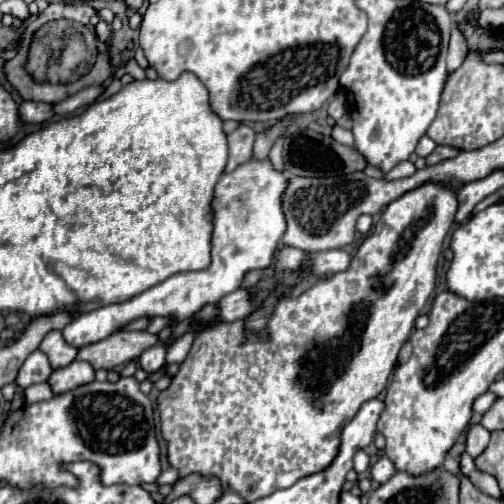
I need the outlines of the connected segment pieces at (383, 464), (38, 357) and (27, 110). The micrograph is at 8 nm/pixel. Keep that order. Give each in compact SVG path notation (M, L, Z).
M380 457L372 467L372 479L378 483L388 481L388 477L392 477L392 473L396 473L396 467L392 465L392 461L388 461L388 457Z
M34 351L34 353L28 355L28 359L24 361L24 365L20 367L16 383L20 387L28 387L32 383L44 383L44 381L48 381L50 373L52 373L52 367L48 363L46 353Z
M24 101L20 107L20 119L26 123L44 123L54 115L50 103L34 103Z

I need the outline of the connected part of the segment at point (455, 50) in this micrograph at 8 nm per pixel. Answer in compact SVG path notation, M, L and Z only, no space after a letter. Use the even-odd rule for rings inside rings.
M454 27L452 31L452 39L450 39L450 49L448 49L448 75L454 73L462 63L464 63L464 57L468 55L468 45L464 41L464 37L460 35L460 31Z

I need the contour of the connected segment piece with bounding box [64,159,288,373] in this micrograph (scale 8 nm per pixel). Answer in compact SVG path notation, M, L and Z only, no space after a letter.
M248 161L238 165L232 173L220 177L214 189L212 199L212 215L214 215L214 229L212 229L212 263L204 271L190 271L190 273L176 273L170 279L162 281L160 285L136 295L126 303L114 303L92 313L82 313L80 317L72 319L64 327L64 341L76 349L84 345L92 345L96 341L106 339L108 335L140 317L168 317L170 323L158 333L160 345L152 345L140 355L140 365L148 373L156 373L166 361L166 345L172 337L172 329L176 321L184 321L184 317L192 317L200 305L208 305L208 301L216 303L220 297L236 291L250 269L264 269L272 263L274 253L278 251L278 243L286 231L286 219L280 205L280 195L286 189L288 175L274 171L272 163L266 161Z

